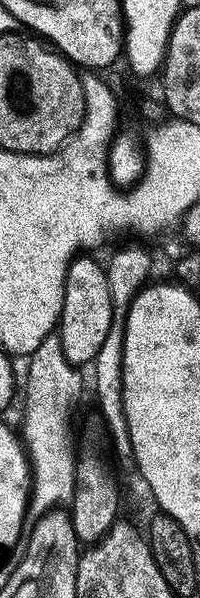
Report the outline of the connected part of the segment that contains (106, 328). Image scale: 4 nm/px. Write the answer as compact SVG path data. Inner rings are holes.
M78 256L69 269L65 284L63 315L59 326L63 353L76 367L89 367L96 362L99 351L103 351L103 343L107 343L107 335L111 335L113 326L113 300L106 266L85 256Z

